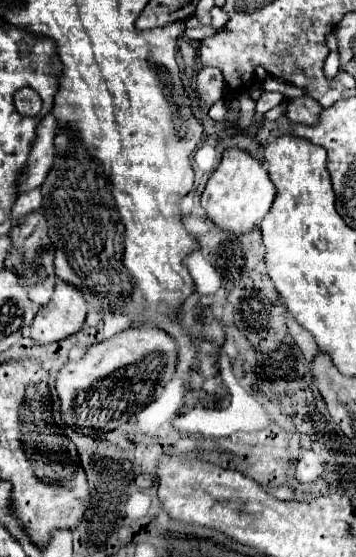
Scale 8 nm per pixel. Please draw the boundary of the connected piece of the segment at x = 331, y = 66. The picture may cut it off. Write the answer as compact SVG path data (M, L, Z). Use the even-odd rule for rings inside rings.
M330 53L326 63L324 63L324 71L326 71L326 77L334 77L338 71L340 71L340 59L338 59L338 53Z

